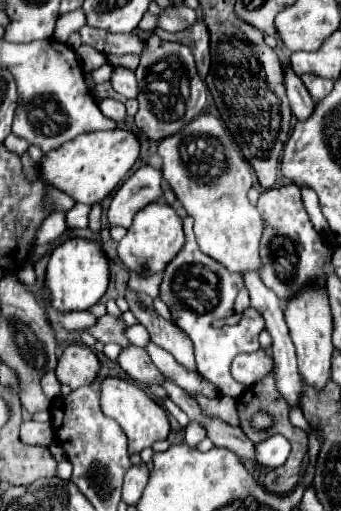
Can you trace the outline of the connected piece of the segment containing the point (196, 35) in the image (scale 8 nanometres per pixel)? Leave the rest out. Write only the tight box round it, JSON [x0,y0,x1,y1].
[154,16,209,78]

